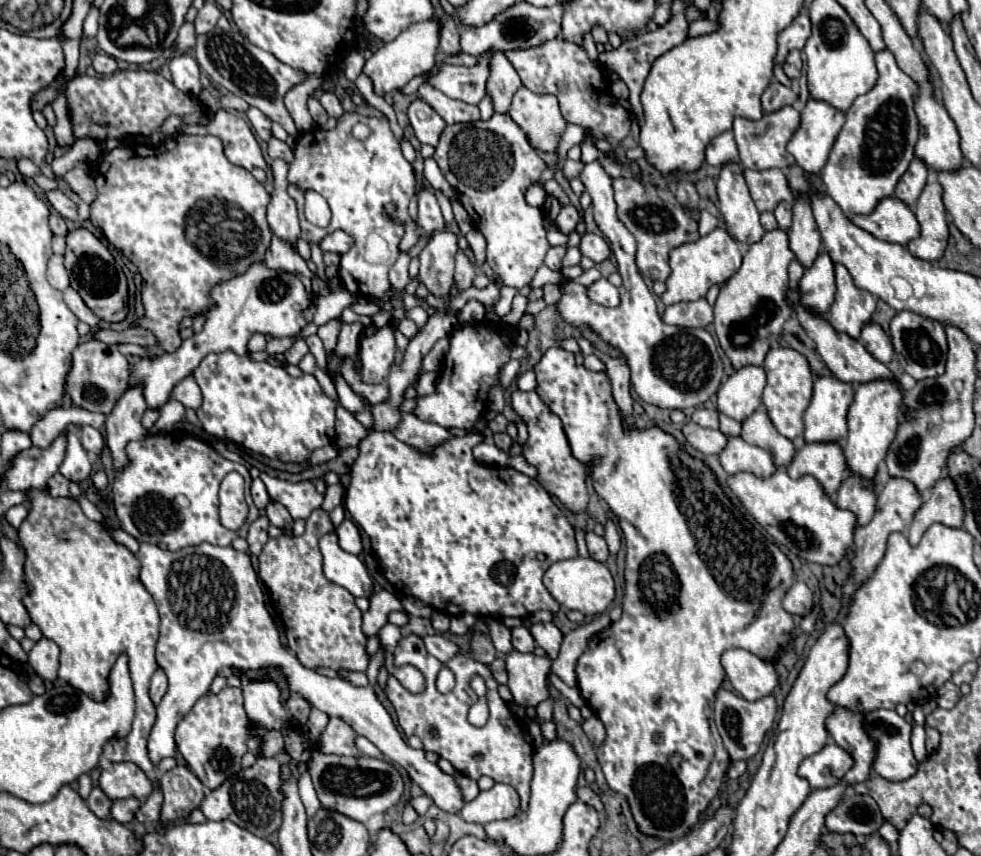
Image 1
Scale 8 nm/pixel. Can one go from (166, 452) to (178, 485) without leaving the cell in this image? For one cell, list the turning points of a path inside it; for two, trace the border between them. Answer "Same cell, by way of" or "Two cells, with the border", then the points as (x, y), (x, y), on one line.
Same cell, by way of (176, 472)

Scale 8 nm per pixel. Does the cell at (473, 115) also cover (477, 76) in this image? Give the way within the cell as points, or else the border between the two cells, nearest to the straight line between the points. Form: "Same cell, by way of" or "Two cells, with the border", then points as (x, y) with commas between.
Two cells, with the border (425, 83), (438, 89), (451, 99), (478, 106)

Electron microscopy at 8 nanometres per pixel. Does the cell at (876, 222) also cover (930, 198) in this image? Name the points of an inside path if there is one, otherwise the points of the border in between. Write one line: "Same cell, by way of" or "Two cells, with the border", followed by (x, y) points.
Two cells, with the border (907, 246), (911, 241), (914, 241), (916, 238), (920, 237), (919, 222), (917, 221), (917, 218), (915, 217), (912, 208)

